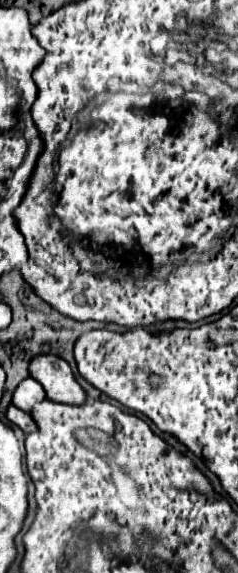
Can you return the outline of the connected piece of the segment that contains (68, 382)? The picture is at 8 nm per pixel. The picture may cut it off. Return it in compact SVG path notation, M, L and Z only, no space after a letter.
M35 355L29 361L29 377L41 383L51 401L69 405L85 403L85 391L79 387L71 367L57 355Z

